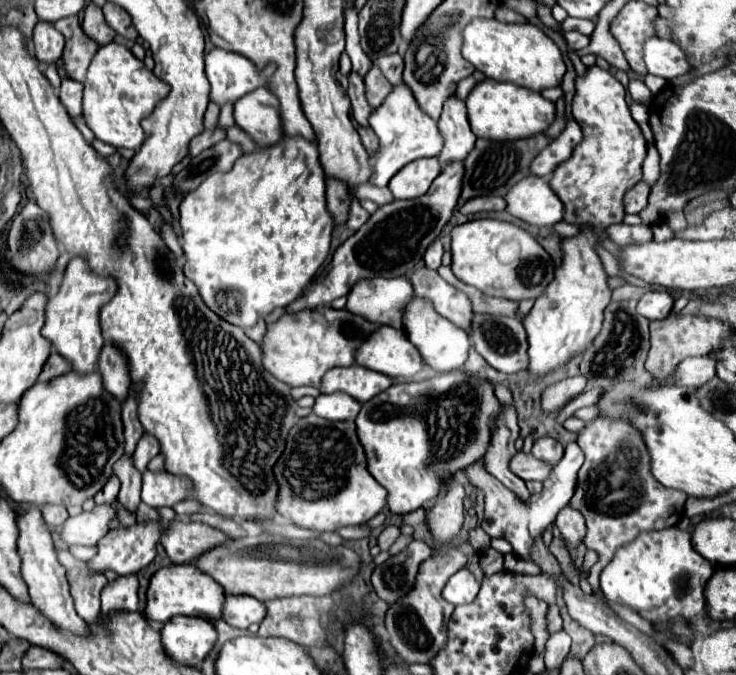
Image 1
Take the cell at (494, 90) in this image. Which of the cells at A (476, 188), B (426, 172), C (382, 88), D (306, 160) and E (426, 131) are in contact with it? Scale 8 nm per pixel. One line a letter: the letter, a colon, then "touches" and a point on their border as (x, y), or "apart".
A: touches (509, 139)
B: apart
C: apart
D: apart
E: apart

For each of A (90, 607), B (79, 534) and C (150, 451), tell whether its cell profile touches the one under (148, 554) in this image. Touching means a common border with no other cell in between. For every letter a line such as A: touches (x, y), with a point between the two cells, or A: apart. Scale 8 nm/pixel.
A: touches (86, 568)
B: touches (102, 538)
C: apart

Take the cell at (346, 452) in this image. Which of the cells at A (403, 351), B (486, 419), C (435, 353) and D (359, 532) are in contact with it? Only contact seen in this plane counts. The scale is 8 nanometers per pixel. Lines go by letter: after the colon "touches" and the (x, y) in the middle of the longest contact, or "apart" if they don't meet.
A: apart
B: touches (367, 467)
C: apart
D: touches (350, 525)

